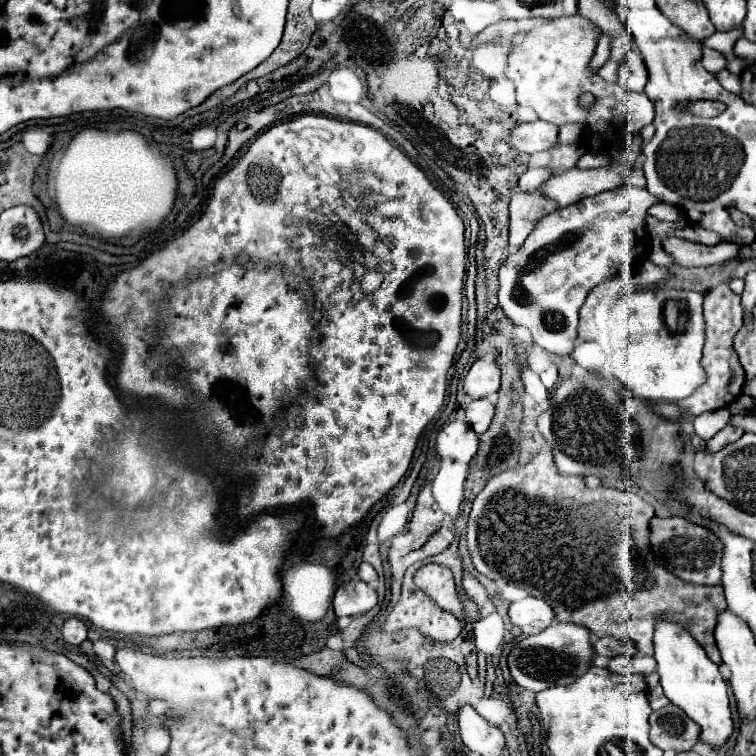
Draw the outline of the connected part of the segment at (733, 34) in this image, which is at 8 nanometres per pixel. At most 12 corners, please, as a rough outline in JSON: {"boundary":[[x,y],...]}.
{"boundary":[[742,27],[728,33],[712,34],[703,46],[722,53],[729,63],[739,60],[742,67],[750,67],[752,60],[732,53]]}

